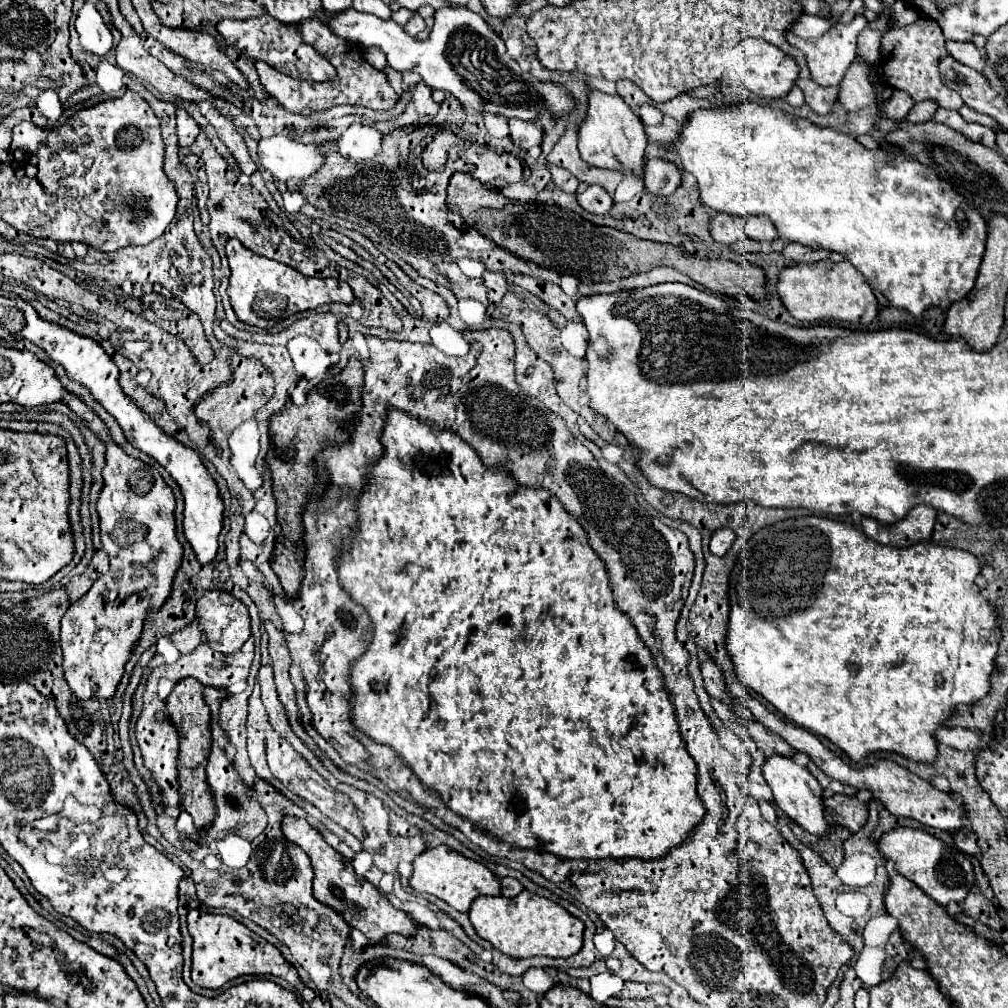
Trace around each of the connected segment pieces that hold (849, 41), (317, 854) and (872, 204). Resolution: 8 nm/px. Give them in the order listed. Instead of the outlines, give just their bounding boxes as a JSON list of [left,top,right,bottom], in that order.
[[789,15,867,87],[283,817,417,945],[669,103,987,317]]

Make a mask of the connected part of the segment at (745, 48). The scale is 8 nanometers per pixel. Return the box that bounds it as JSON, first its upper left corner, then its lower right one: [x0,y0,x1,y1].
[727,39,799,99]

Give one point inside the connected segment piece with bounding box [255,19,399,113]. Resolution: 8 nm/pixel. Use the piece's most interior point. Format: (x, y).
(357, 83)

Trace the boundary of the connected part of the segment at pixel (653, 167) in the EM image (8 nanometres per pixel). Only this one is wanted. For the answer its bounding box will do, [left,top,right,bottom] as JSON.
[645,157,681,195]

